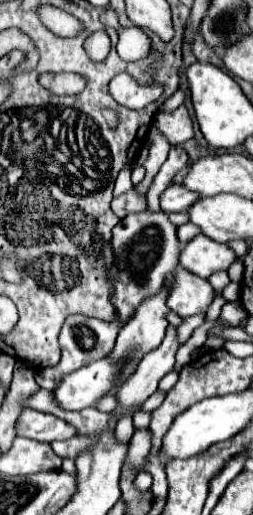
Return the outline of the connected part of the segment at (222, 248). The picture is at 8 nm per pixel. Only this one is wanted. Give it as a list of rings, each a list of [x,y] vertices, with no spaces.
[[[197,235],[181,249],[179,263],[189,273],[209,279],[215,271],[227,271],[237,261],[235,251],[229,245],[221,245],[207,235]]]

